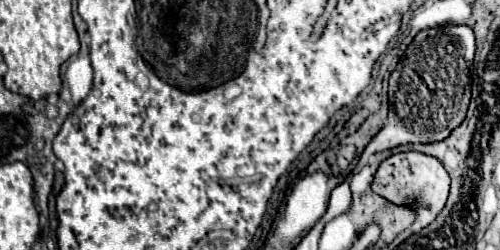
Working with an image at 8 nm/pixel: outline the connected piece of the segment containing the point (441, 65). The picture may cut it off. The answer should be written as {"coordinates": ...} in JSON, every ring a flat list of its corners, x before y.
{"coordinates":[[445,25,439,29,425,29,415,35,411,45,405,49,401,61,397,63,395,71,389,79,389,119,387,125,373,137,373,141,365,147,365,151,358,156,358,162,353,170,360,171,367,163,369,157,377,151,395,149,409,143,439,143,457,129,467,113,469,99,471,99,471,77,469,67,475,55,475,35,467,25]]}

